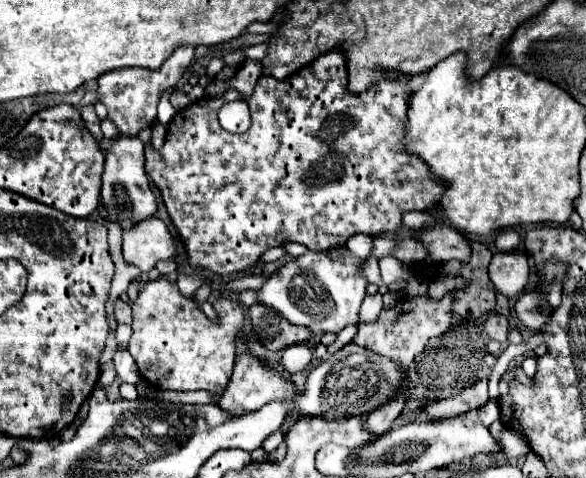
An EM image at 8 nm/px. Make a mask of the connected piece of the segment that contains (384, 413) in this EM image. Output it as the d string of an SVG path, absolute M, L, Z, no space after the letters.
M396 393L396 397L392 399L392 403L382 405L380 409L376 409L376 413L370 413L370 415L368 415L366 425L368 425L368 427L374 431L374 433L378 433L378 435L386 433L388 429L392 429L394 419L396 419L396 417L402 413L404 403L406 403L404 393Z

